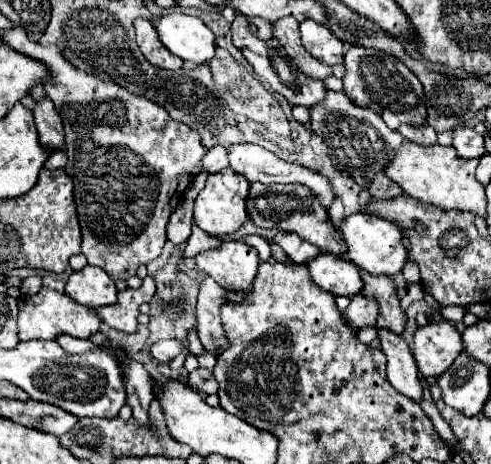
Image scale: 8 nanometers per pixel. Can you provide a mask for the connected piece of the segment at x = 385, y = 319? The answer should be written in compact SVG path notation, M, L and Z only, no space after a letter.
M361 271L363 279L363 291L361 295L365 299L375 299L379 305L379 319L377 327L387 327L393 333L401 333L405 327L405 311L399 307L399 297L395 293L395 283L391 277L373 277L367 271Z

